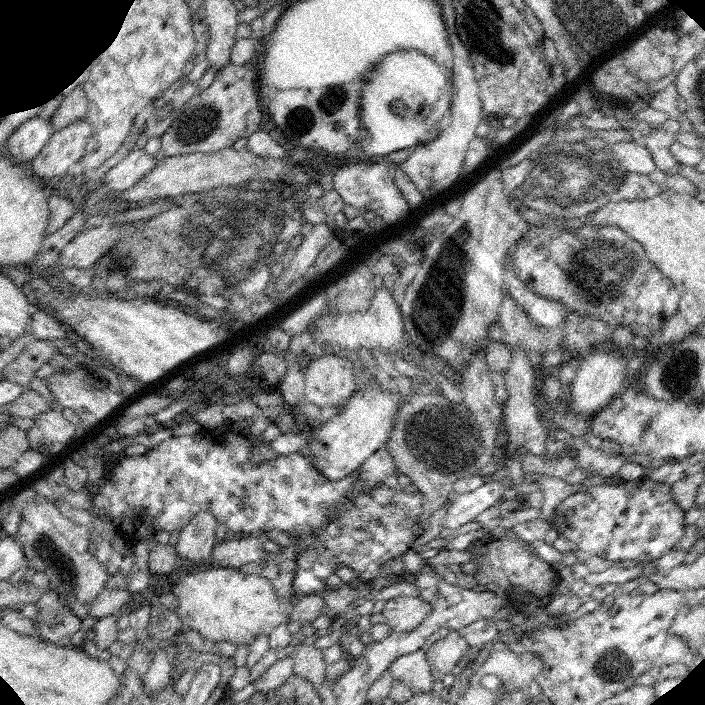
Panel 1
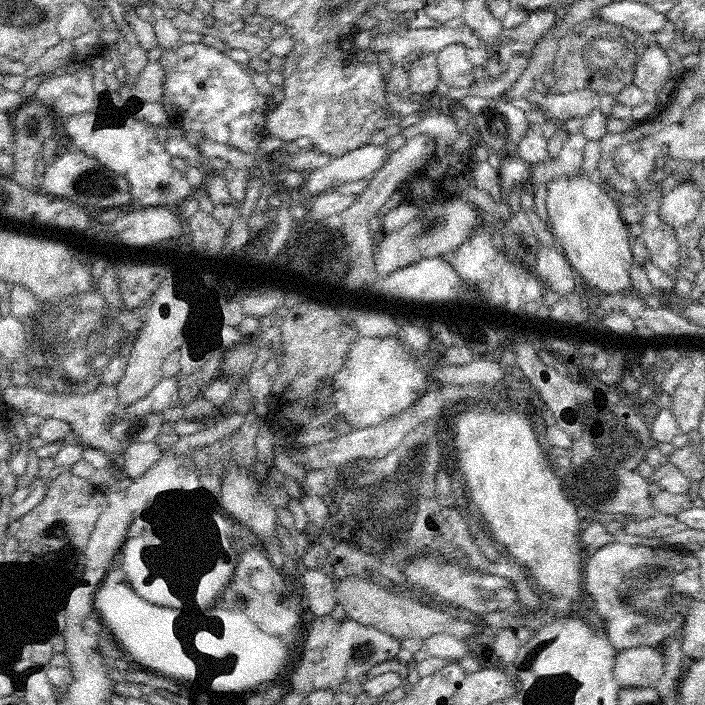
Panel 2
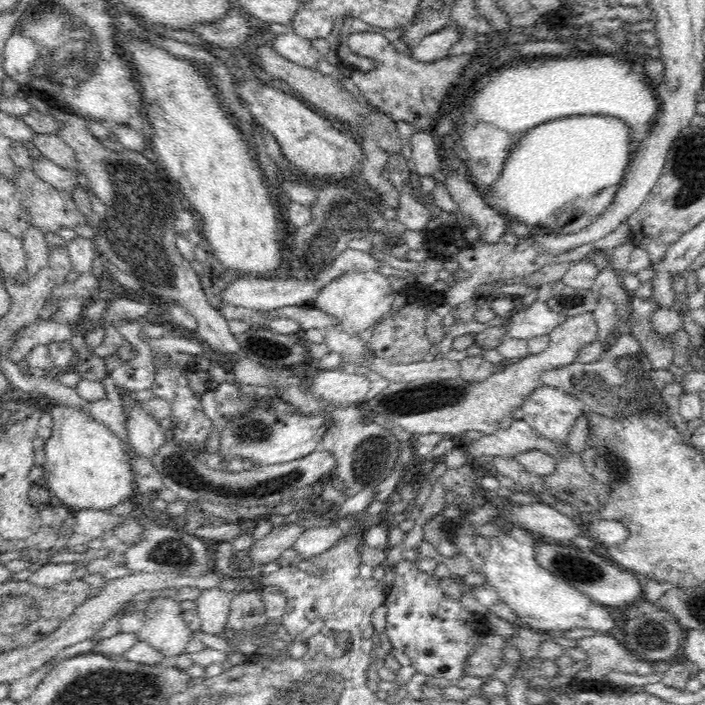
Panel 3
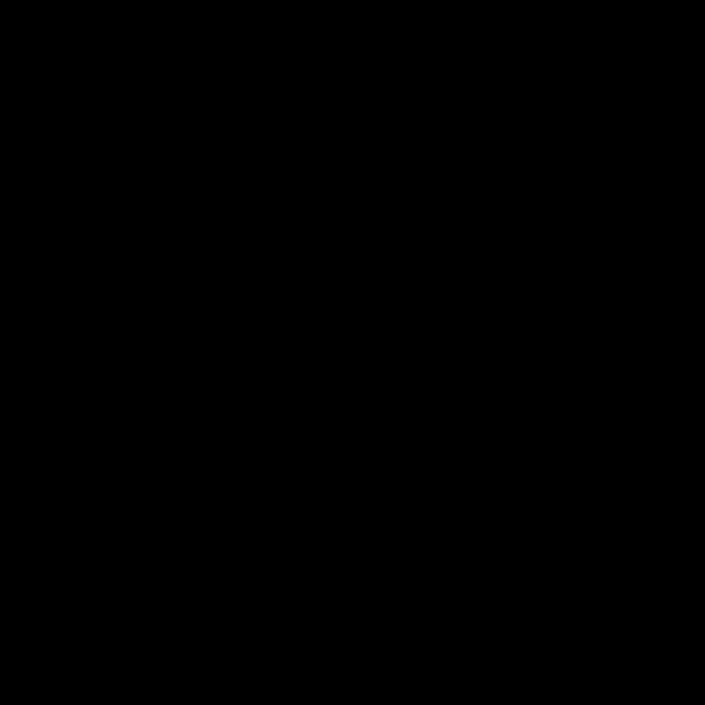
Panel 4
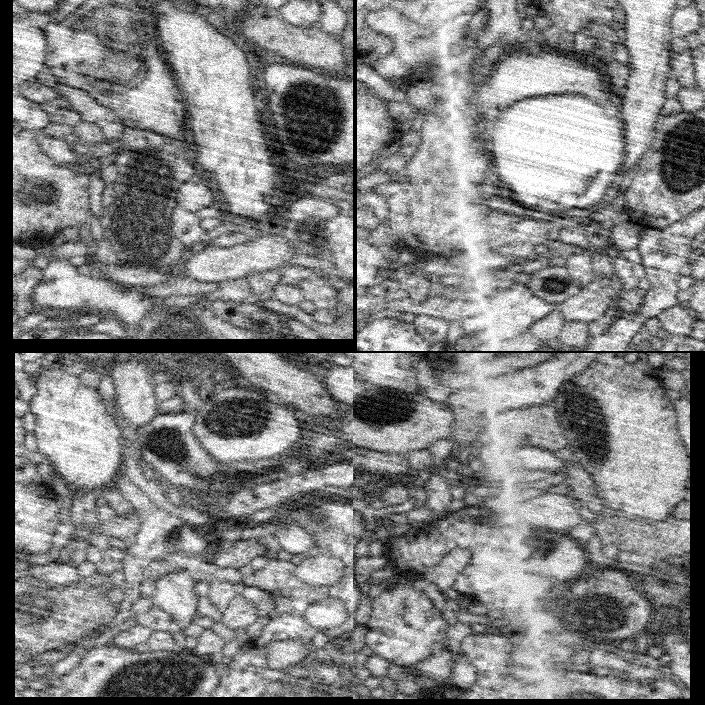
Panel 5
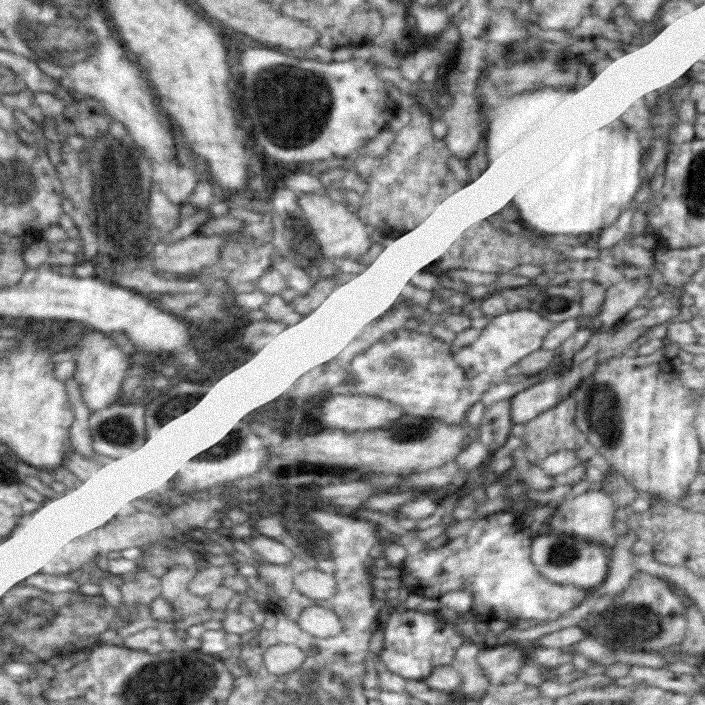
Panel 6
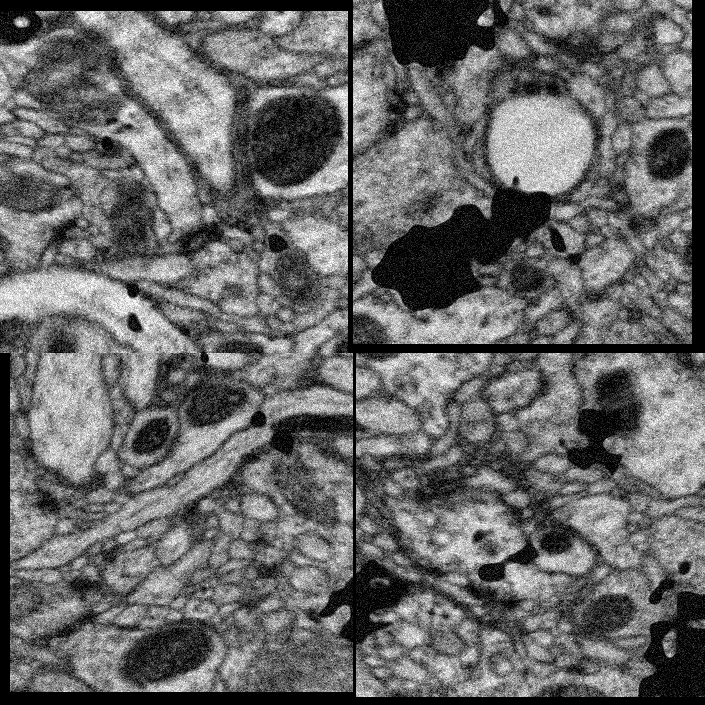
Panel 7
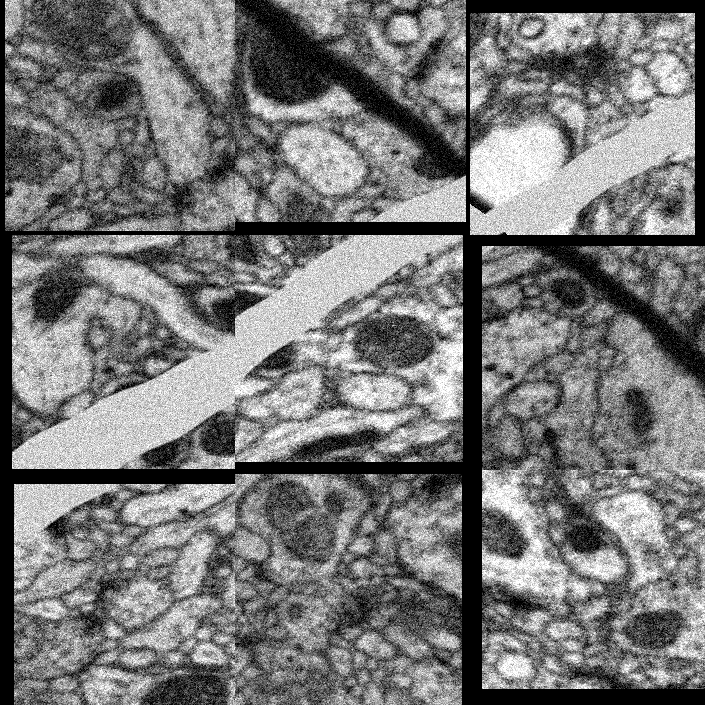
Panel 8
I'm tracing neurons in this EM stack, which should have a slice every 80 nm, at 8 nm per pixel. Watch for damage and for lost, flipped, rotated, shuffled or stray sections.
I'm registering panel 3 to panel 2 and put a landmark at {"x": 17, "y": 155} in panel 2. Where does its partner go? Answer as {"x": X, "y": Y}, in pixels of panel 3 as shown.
{"x": 673, "y": 614}

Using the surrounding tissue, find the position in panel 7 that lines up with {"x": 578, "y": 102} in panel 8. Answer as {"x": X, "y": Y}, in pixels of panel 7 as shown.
{"x": 592, "y": 91}

